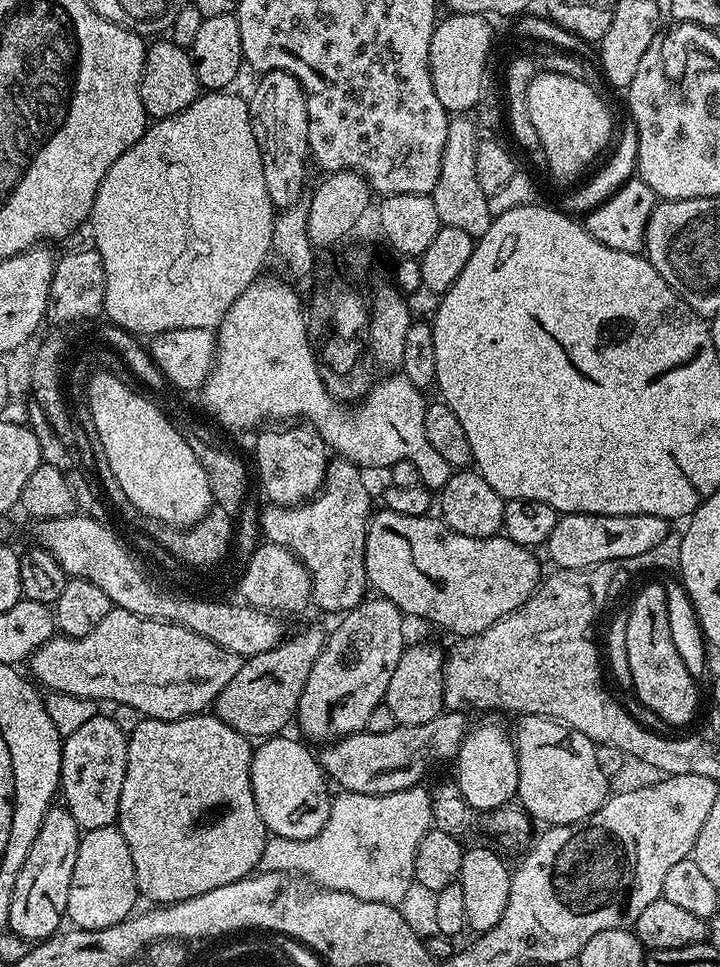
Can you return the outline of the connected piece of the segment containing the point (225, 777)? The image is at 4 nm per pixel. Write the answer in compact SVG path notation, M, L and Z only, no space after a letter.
M215 714L183 716L181 720L144 718L139 722L141 724L128 736L126 778L122 782L122 798L118 802L118 827L126 838L126 846L130 846L130 858L134 862L134 874L139 895L141 897L149 896L152 902L160 906L177 904L186 898L206 894L206 890L218 890L218 886L226 886L230 882L238 882L246 876L253 875L260 868L262 850L266 850L266 842L270 833L262 822L262 814L258 814L258 806L254 802L254 794L250 786L250 762L254 748L249 737L226 726L226 722L219 720Z

